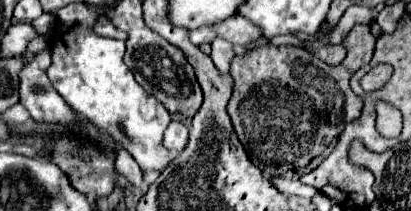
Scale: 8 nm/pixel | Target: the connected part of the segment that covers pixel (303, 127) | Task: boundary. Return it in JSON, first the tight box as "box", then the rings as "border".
{"box":[228,24,376,178],"border":[[[356,24],[346,34],[346,52],[348,54],[346,54],[346,60],[338,66],[330,66],[298,46],[264,44],[260,48],[246,52],[244,56],[232,58],[230,74],[234,78],[234,88],[232,88],[232,98],[228,100],[228,114],[232,118],[232,126],[242,142],[242,146],[246,148],[250,160],[262,170],[262,174],[272,178],[272,176],[282,176],[284,172],[290,172],[290,170],[292,172],[302,170],[312,158],[322,154],[334,138],[340,136],[340,132],[344,130],[344,124],[356,120],[360,116],[364,102],[360,96],[356,96],[350,90],[348,80],[352,78],[352,74],[358,68],[362,68],[364,64],[370,62],[374,44],[376,44],[376,40],[370,34],[370,26]]]}

